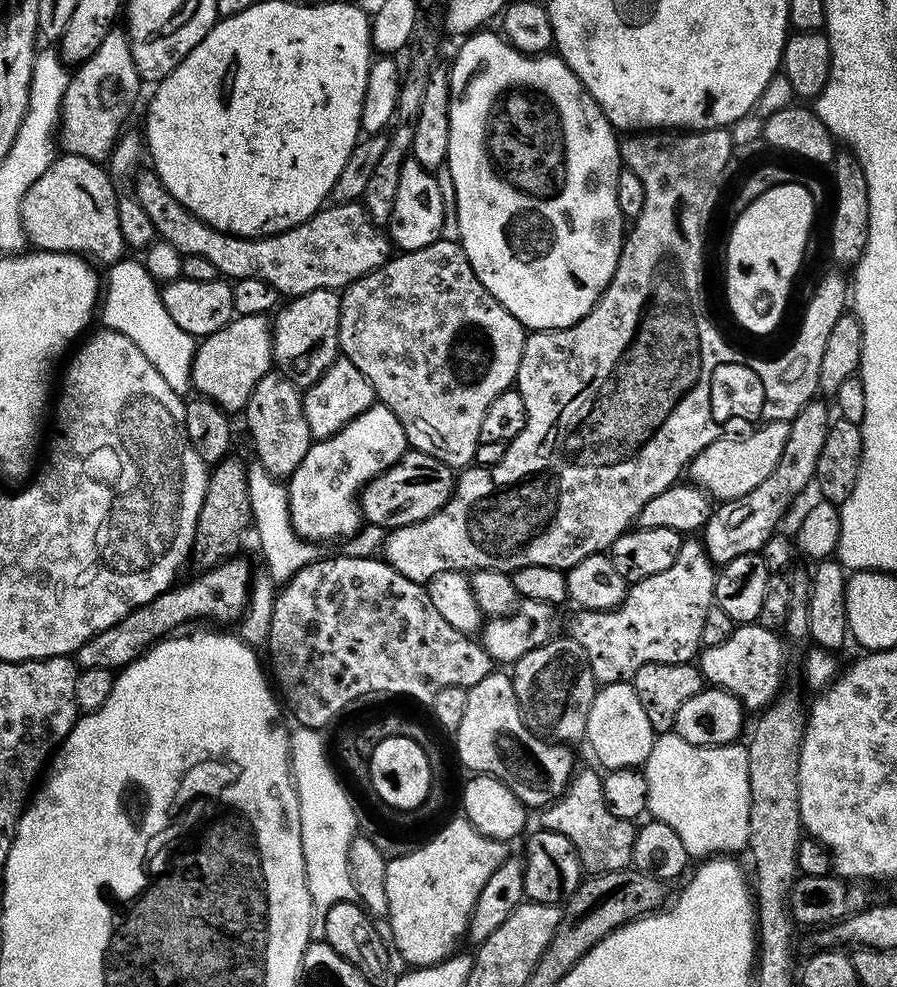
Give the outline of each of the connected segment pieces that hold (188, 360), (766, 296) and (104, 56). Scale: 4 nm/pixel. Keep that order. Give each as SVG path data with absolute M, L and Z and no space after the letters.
M121 258L107 269L106 287L102 292L102 312L104 308L105 329L121 332L150 358L154 370L166 378L170 390L181 394L192 388L192 359L196 353L197 341L170 314L160 301L157 281L144 269L139 259Z
M803 182L779 184L735 217L728 236L728 308L748 332L764 336L780 324L792 279L804 260L816 204Z
M114 30L102 38L102 46L98 46L96 53L85 60L71 73L68 89L64 95L64 108L60 111L60 126L58 140L65 153L74 156L85 156L88 160L97 162L107 161L112 155L112 147L125 131L124 123L136 104L136 95L140 92L142 81L140 71L136 68L132 43L128 40L128 33L124 30Z

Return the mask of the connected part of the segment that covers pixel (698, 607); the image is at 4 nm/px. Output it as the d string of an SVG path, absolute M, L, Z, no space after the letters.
M685 538L678 550L678 558L662 574L642 578L642 582L631 585L624 600L608 612L577 611L569 622L571 639L582 646L590 662L594 678L600 682L605 679L604 671L612 660L604 656L600 647L603 644L620 644L624 640L624 628L648 628L647 662L674 662L687 664L697 659L702 645L702 626L706 622L706 610L714 606L716 594L717 569L708 556L703 543L696 538Z

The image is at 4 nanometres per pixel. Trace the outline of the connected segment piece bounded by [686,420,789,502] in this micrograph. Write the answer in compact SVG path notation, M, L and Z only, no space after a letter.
M775 420L769 424L762 424L759 428L749 431L747 434L749 436L744 436L741 440L732 440L736 438L721 438L715 440L710 446L706 446L699 454L692 460L691 464L688 465L686 472L689 476L691 483L695 484L696 487L704 489L708 493L709 497L715 498L717 501L723 502L726 500L733 500L738 498L742 494L750 494L750 490L754 490L754 486L758 486L758 482L766 482L766 478L770 478L770 474L774 470L774 466L778 466L778 462L782 458L782 446L786 446L786 434L788 433L789 421L786 420Z

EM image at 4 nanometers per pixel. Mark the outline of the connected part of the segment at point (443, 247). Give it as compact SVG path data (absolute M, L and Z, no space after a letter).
M441 238L422 250L393 255L381 268L376 268L370 274L349 284L343 289L340 298L340 352L343 359L354 362L354 366L362 370L366 382L370 382L374 390L376 400L385 404L394 414L394 418L402 422L402 430L406 434L409 445L417 452L438 458L438 462L450 465L453 470L463 470L475 461L476 447L481 444L482 417L490 407L490 402L498 398L498 394L509 391L515 385L525 335L526 329L518 322L518 318L514 318L514 314L510 314L510 310L506 310L506 306L502 306L502 302L498 302L498 298L494 298L494 294L490 294L486 286L482 286L482 282L474 274L466 258L464 249L455 239Z

